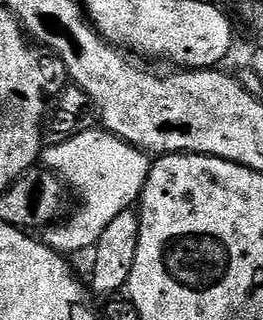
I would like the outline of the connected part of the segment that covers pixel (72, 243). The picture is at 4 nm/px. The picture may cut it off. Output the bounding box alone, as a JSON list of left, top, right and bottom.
[41,128,152,256]

